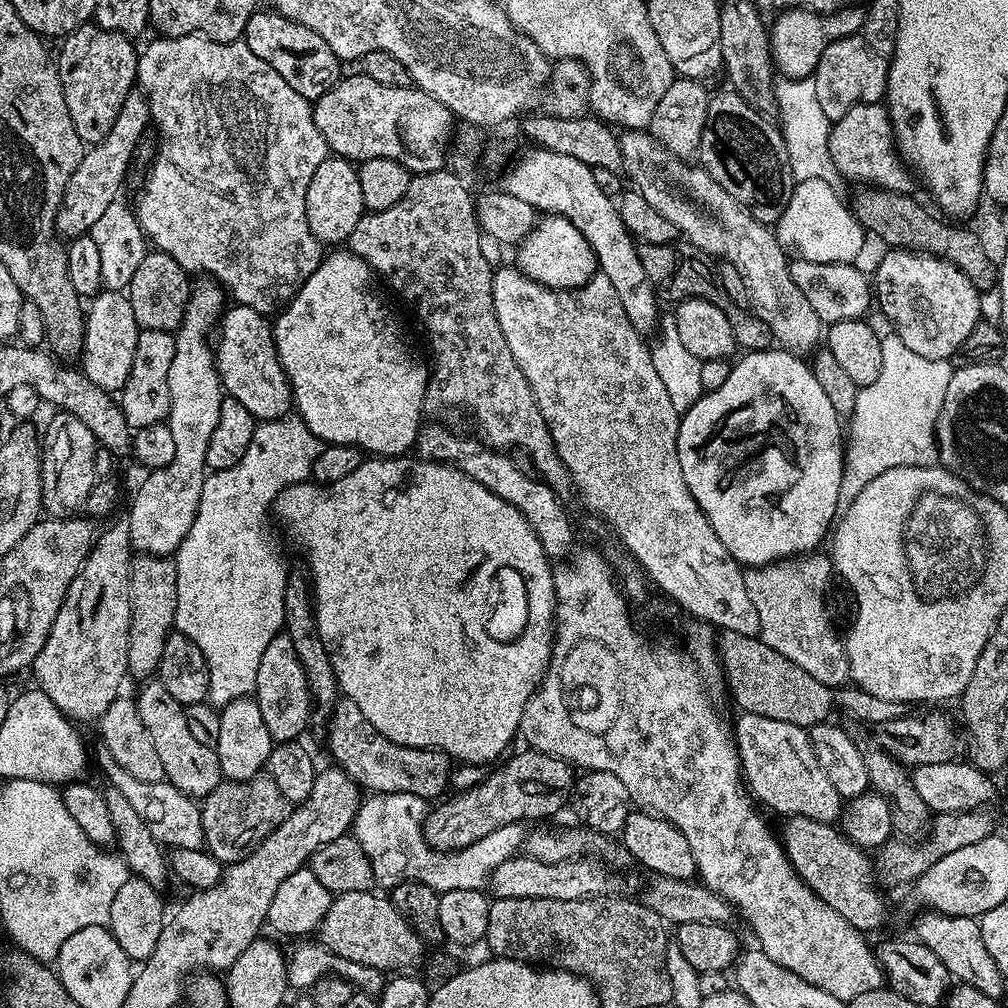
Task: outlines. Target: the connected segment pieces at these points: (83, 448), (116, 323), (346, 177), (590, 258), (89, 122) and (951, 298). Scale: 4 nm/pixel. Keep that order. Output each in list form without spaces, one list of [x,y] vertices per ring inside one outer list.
[[[61,411],[55,415],[48,429],[42,432],[42,508],[49,517],[66,520],[75,517],[83,509],[86,498],[90,498],[90,490],[94,490],[98,479],[94,470],[94,454],[98,445],[82,418],[74,418],[74,414]]]
[[[102,290],[91,297],[84,317],[82,371],[86,378],[90,378],[90,382],[102,390],[119,393],[126,378],[130,378],[130,366],[134,366],[134,346],[138,346],[141,331],[138,322],[134,322],[134,310],[123,291]]]
[[[329,155],[328,159],[314,170],[314,178],[310,178],[310,186],[306,190],[306,222],[310,222],[310,230],[314,238],[320,240],[324,246],[340,246],[354,234],[354,226],[366,215],[366,209],[362,202],[362,185],[358,182],[357,165],[343,156]]]
[[[559,214],[541,215],[515,252],[515,267],[547,288],[581,288],[598,272],[596,255],[588,239],[567,218]]]
[[[94,22],[81,24],[71,32],[69,36],[63,37],[60,48],[60,57],[55,57],[56,69],[60,71],[62,82],[62,94],[66,94],[66,110],[70,110],[70,118],[74,118],[74,126],[78,130],[78,138],[85,146],[91,146],[102,142],[106,134],[110,134],[110,126],[114,126],[114,118],[118,118],[118,110],[122,110],[122,102],[134,91],[136,78],[136,61],[138,59],[138,48],[127,36],[114,30],[100,28]]]
[[[902,248],[887,251],[874,273],[874,298],[892,323],[891,331],[922,358],[952,360],[970,338],[970,330],[982,320],[982,296],[970,278],[951,261],[923,252]]]

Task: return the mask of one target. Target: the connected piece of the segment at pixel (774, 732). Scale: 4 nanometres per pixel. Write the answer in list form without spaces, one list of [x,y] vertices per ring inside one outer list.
[[[740,712],[737,717],[737,720],[734,720],[736,755],[740,758],[742,776],[751,795],[759,803],[761,800],[766,807],[781,812],[781,817],[805,816],[823,824],[832,824],[841,815],[842,798],[838,790],[830,786],[830,778],[826,778],[826,770],[818,766],[818,758],[814,754],[812,740],[807,731],[790,722],[774,722],[774,718],[762,718],[762,714]]]

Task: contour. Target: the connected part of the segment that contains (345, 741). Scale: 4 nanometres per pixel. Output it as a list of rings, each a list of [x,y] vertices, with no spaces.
[[[337,699],[326,727],[328,727],[327,751],[330,756],[332,751],[332,756],[336,759],[333,761],[347,776],[355,780],[361,789],[372,794],[378,792],[414,794],[429,802],[443,797],[449,791],[450,757],[445,752],[440,752],[437,748],[411,748],[390,742],[390,738],[378,734],[378,730],[370,726],[366,714],[358,710],[358,705],[353,700]]]

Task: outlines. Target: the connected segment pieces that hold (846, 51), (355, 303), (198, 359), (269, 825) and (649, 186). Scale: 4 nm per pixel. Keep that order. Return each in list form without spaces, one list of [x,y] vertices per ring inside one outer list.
[[[863,35],[846,36],[832,41],[822,52],[811,77],[818,102],[830,122],[838,121],[859,104],[879,104],[888,90],[888,60],[865,42]]]
[[[332,250],[321,260],[318,270],[306,278],[306,282],[296,292],[296,296],[286,307],[275,317],[274,335],[276,338],[276,349],[278,358],[282,362],[284,372],[288,375],[288,382],[292,385],[292,398],[294,408],[299,419],[303,420],[304,425],[312,431],[316,437],[325,445],[329,444],[353,444],[365,454],[371,454],[376,458],[387,458],[389,456],[404,456],[405,453],[415,445],[416,435],[420,433],[422,419],[420,415],[426,409],[426,397],[428,394],[429,369],[424,368],[412,357],[410,349],[404,345],[404,340],[400,337],[400,328],[396,325],[396,320],[392,317],[390,309],[384,305],[382,297],[376,293],[376,288],[372,285],[374,273],[372,267],[366,260],[358,258],[350,250]]]
[[[200,278],[192,284],[192,297],[188,300],[184,320],[175,333],[176,353],[170,364],[170,398],[172,405],[168,411],[167,425],[174,437],[174,462],[165,468],[153,468],[140,484],[136,497],[132,500],[132,509],[126,513],[132,530],[132,546],[137,553],[150,556],[171,557],[186,538],[187,532],[194,525],[195,515],[199,510],[199,498],[206,490],[204,472],[206,473],[206,446],[210,446],[210,434],[218,424],[218,414],[226,398],[224,385],[220,383],[220,371],[216,369],[213,345],[208,344],[208,331],[226,311],[226,292],[221,285],[211,278]]]
[[[257,774],[248,780],[225,779],[219,788],[203,797],[199,807],[204,831],[203,847],[224,866],[237,864],[243,856],[250,855],[285,820],[290,811],[288,799],[282,794],[282,790],[278,790],[278,782],[274,782],[267,774]]]
[[[628,130],[623,135],[619,137],[620,149],[630,184],[632,179],[631,187],[638,190],[658,214],[674,222],[677,233],[693,249],[701,248],[696,250],[709,252],[704,253],[709,257],[722,256],[725,263],[732,264],[734,270],[742,274],[742,282],[746,282],[746,290],[750,290],[751,311],[770,326],[773,341],[783,351],[801,358],[815,353],[822,340],[822,321],[814,306],[806,302],[806,294],[794,286],[788,269],[789,257],[776,241],[775,231],[754,219],[751,211],[722,190],[703,166],[678,159],[647,131]]]

